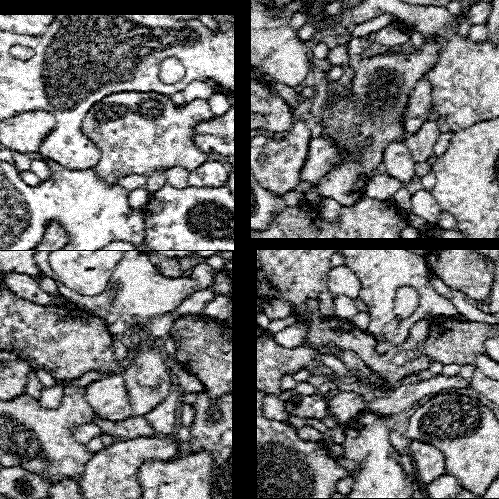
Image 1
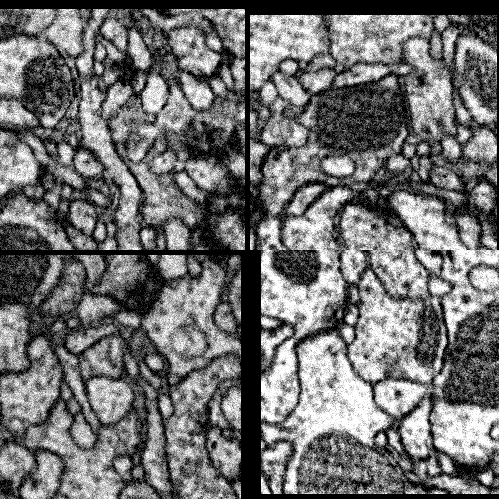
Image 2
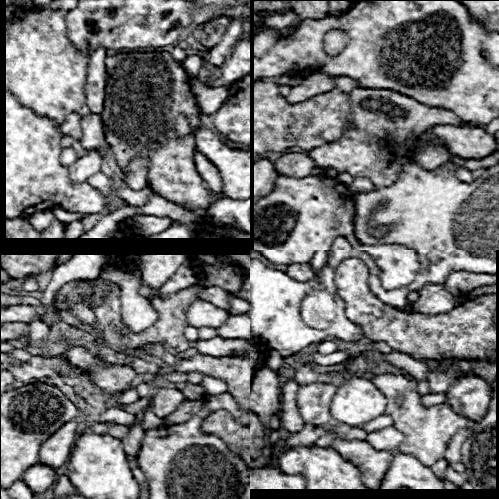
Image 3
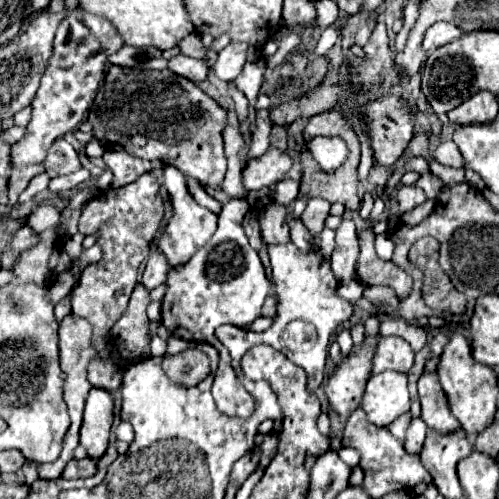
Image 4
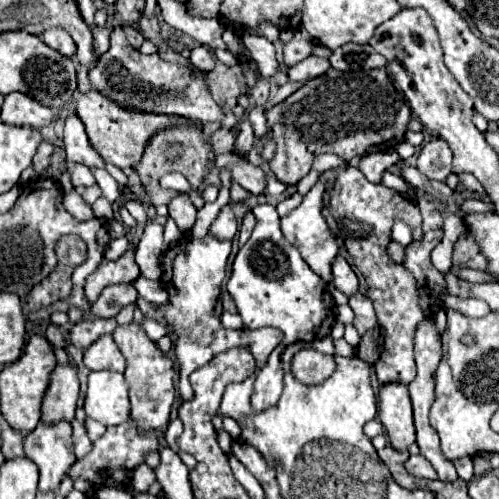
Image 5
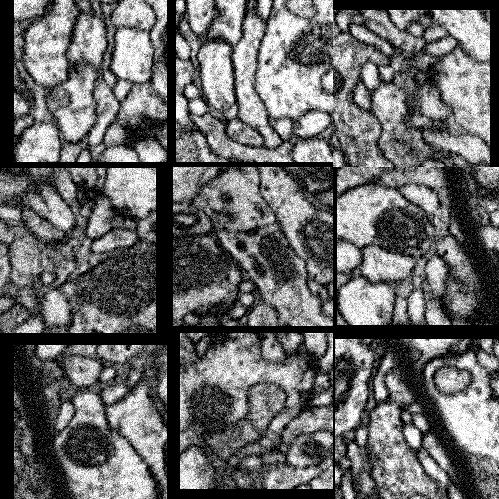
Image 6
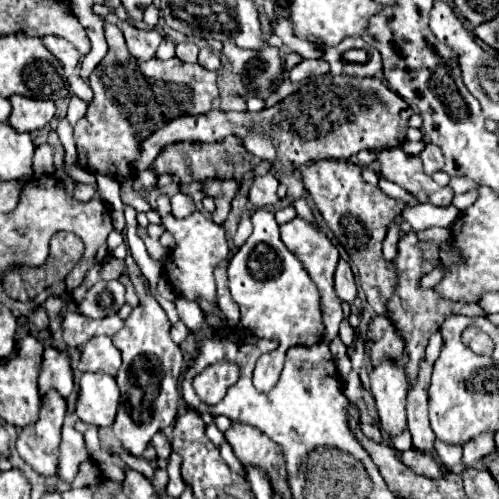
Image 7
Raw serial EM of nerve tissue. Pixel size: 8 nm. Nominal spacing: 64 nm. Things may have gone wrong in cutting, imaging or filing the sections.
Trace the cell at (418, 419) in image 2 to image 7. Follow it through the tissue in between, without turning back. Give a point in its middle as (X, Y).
(388, 384)

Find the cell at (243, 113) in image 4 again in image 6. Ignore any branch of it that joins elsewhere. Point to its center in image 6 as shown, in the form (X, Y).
(55, 308)

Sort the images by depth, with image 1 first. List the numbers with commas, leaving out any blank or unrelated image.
1, 2, 3, 4, 5, 6, 7

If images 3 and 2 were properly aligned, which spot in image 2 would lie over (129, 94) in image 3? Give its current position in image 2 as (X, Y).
(358, 107)

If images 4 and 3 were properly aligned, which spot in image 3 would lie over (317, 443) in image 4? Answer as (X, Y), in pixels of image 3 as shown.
(418, 350)

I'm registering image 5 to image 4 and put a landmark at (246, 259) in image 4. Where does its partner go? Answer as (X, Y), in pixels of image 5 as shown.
(252, 259)

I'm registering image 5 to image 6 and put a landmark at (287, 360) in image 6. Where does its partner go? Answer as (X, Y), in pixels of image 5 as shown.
(85, 211)

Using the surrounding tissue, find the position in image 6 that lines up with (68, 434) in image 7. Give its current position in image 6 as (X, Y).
(97, 92)

